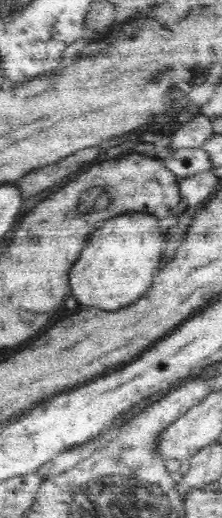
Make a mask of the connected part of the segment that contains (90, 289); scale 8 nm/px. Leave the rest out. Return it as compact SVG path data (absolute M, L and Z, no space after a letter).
M146 213L118 216L112 220L106 220L88 240L88 246L82 250L80 260L70 270L70 286L72 294L78 300L80 306L98 307L105 311L112 311L122 306L128 306L136 302L140 296L144 296L150 288L150 282L154 280L156 270L160 268L162 258L162 246L164 246L164 234L160 232L159 218Z

